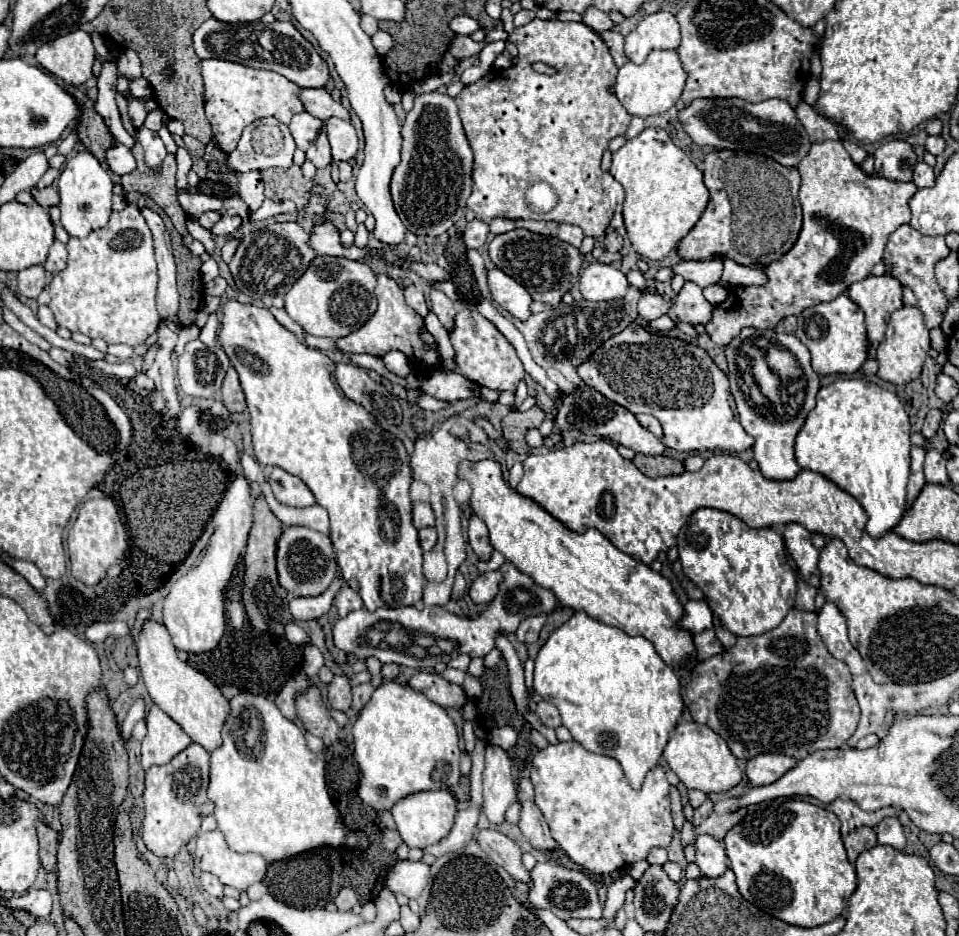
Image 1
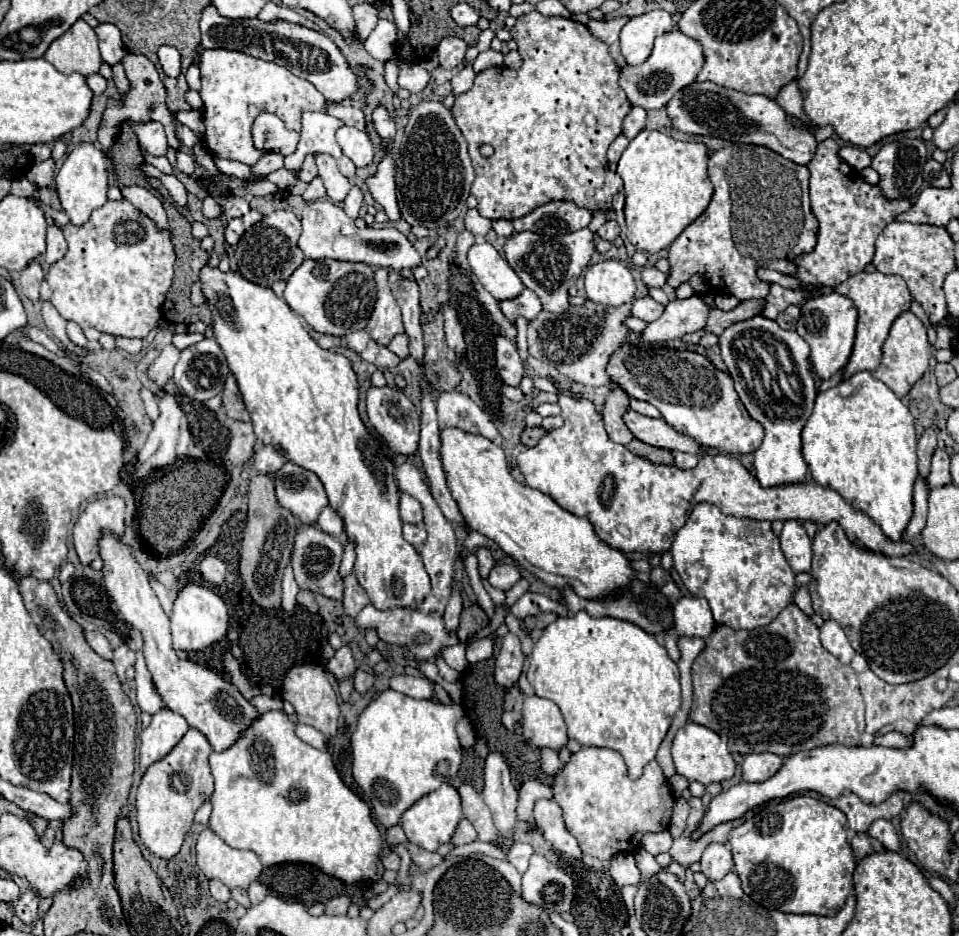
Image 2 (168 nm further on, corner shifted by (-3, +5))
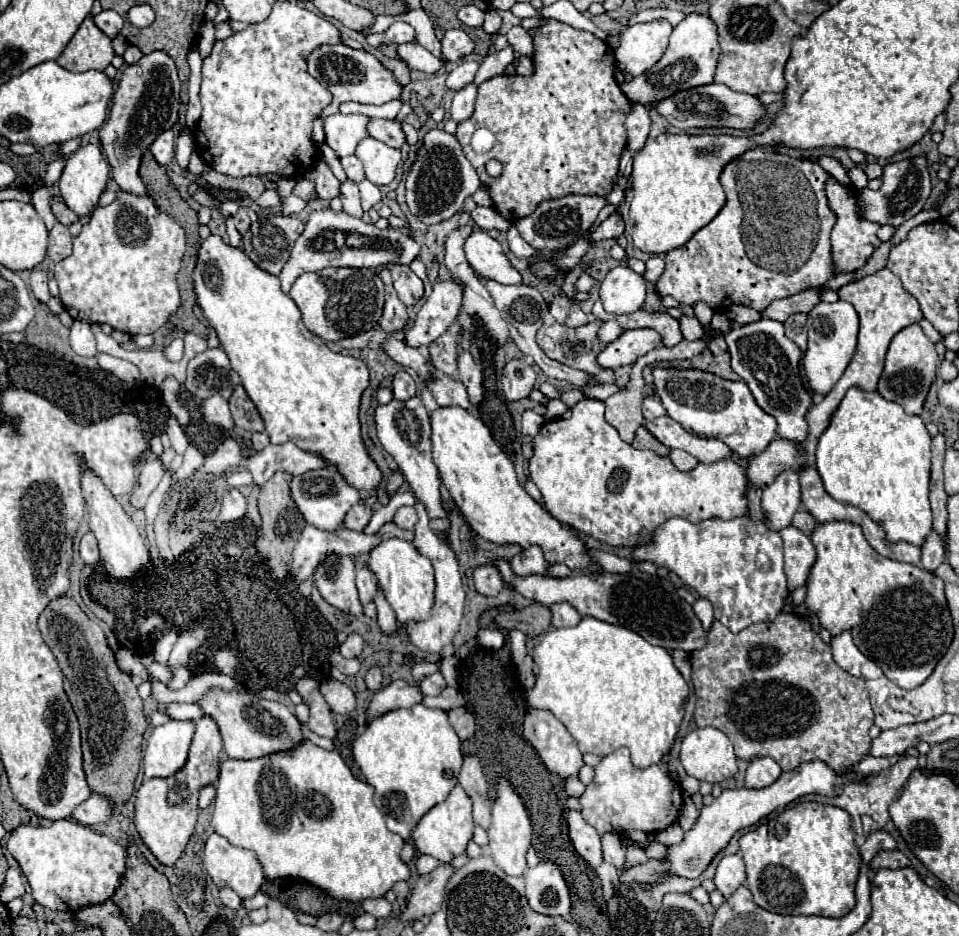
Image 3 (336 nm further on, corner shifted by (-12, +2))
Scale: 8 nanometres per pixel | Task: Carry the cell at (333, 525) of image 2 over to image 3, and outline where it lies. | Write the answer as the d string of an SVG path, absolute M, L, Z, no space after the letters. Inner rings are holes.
M371 495L371 497L365 497L361 499L355 507L351 507L351 511L345 515L345 523L343 527L347 529L353 529L353 531L363 531L373 515L373 507L377 503L377 497Z

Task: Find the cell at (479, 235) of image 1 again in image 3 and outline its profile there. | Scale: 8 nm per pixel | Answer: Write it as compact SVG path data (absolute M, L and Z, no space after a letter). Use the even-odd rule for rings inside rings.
M475 207L471 211L471 219L485 231L489 229L499 229L499 231L507 231L511 227L511 221L501 217L495 209L491 207Z

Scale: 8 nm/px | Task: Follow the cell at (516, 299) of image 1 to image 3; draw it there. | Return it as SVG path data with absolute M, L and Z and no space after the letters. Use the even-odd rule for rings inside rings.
M471 231L465 239L465 257L469 265L487 279L495 279L503 285L519 285L521 275L509 263L503 247L487 231Z

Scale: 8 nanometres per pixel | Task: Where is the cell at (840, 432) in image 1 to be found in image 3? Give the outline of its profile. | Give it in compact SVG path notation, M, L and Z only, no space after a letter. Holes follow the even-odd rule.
M849 389L841 401L841 405L837 407L837 411L833 413L831 417L831 423L829 427L825 429L825 433L819 437L819 443L817 443L817 461L815 461L815 467L823 479L823 485L825 485L825 491L841 501L841 503L847 503L847 505L855 505L859 509L863 509L875 523L879 523L887 535L887 541L889 543L899 543L899 541L907 541L907 543L913 543L913 545L923 545L927 535L931 533L931 507L929 507L929 477L931 477L931 435L927 433L927 427L925 423L921 421L921 417L917 415L907 415L903 411L903 407L899 407L897 403L891 403L887 399L883 399L877 391L859 391L859 389Z

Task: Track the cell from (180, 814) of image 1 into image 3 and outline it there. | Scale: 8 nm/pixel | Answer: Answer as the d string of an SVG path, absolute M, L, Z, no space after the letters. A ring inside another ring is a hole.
M203 715L197 723L195 737L191 743L189 759L185 767L173 777L165 779L145 779L135 797L135 815L133 823L141 837L141 841L149 847L149 851L157 857L161 865L175 865L181 857L197 821L197 797L203 785L215 783L219 775L219 757L223 751L223 741L219 727L213 717Z

